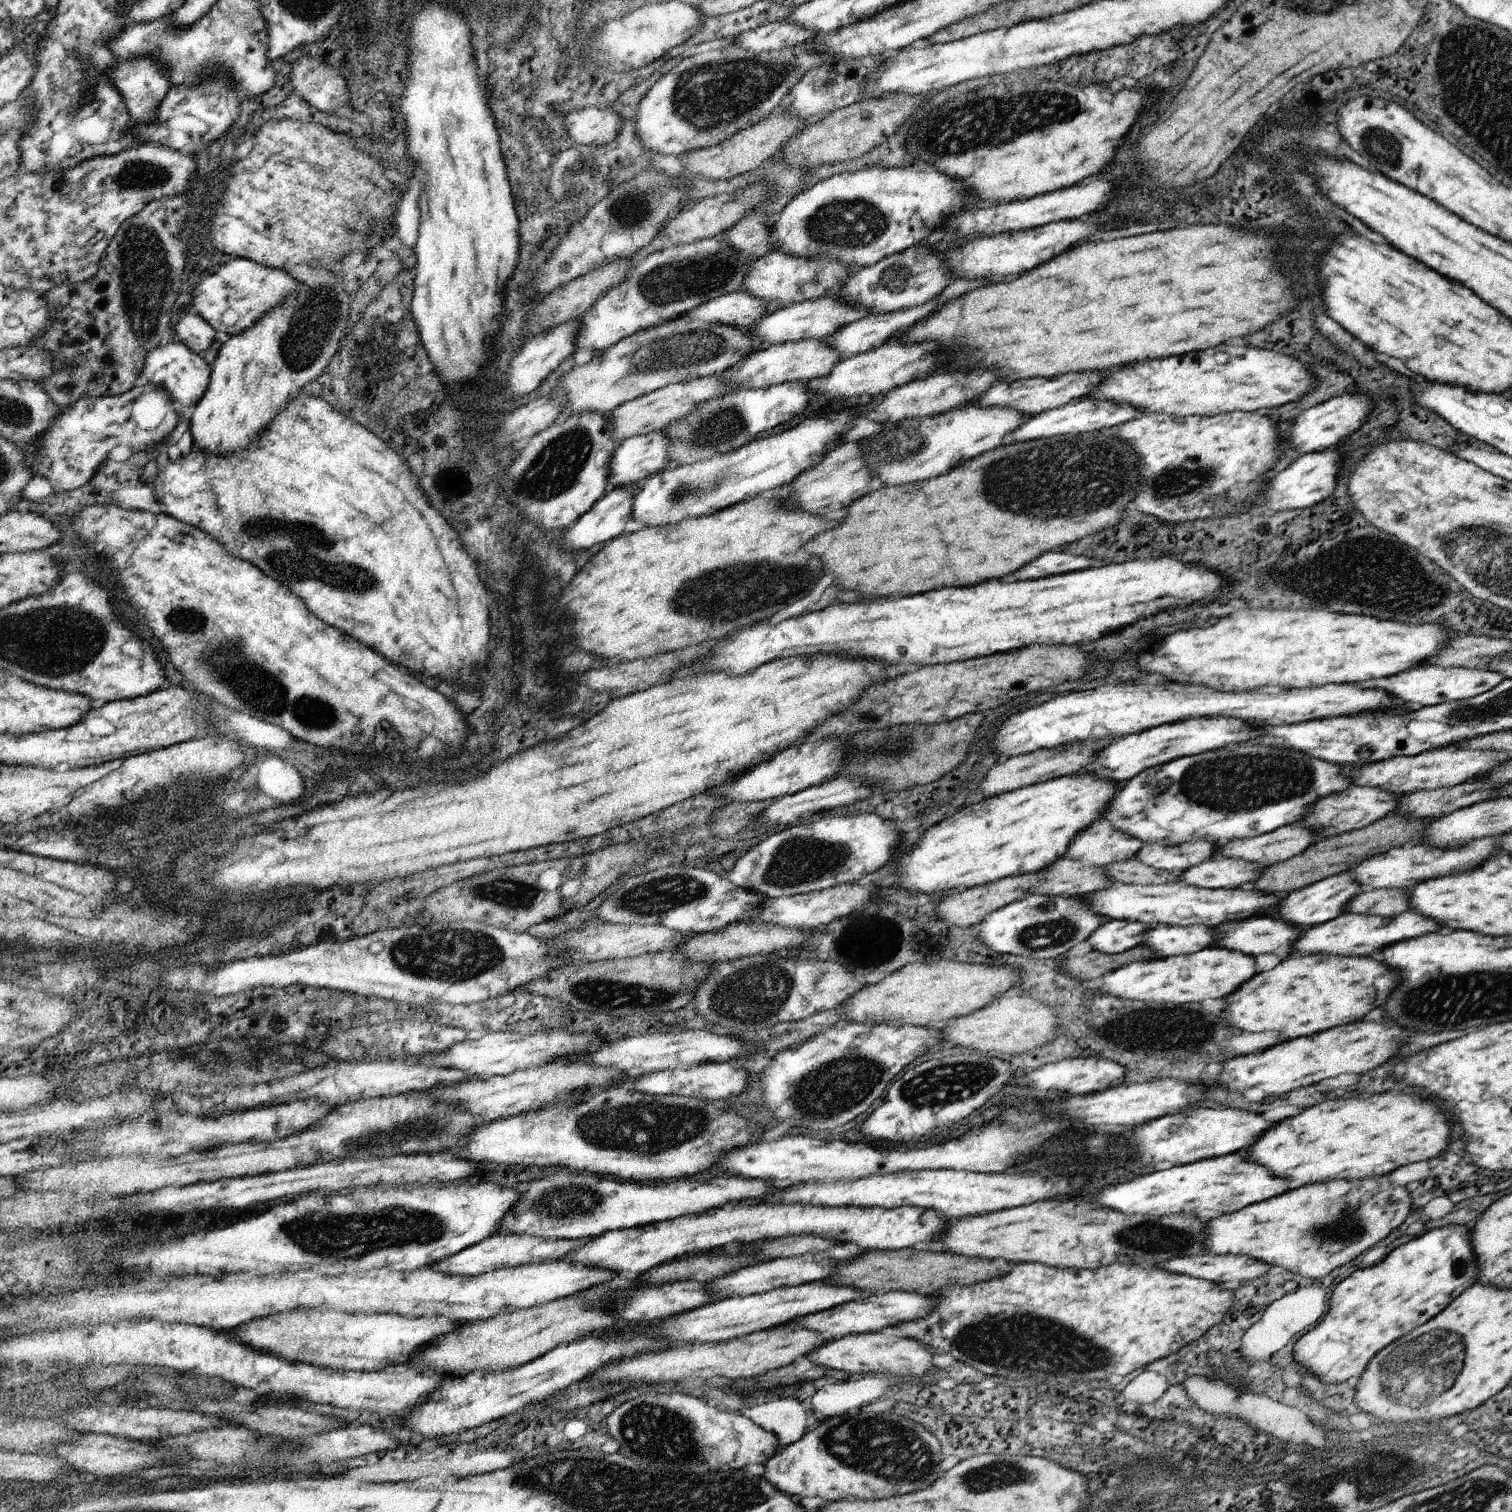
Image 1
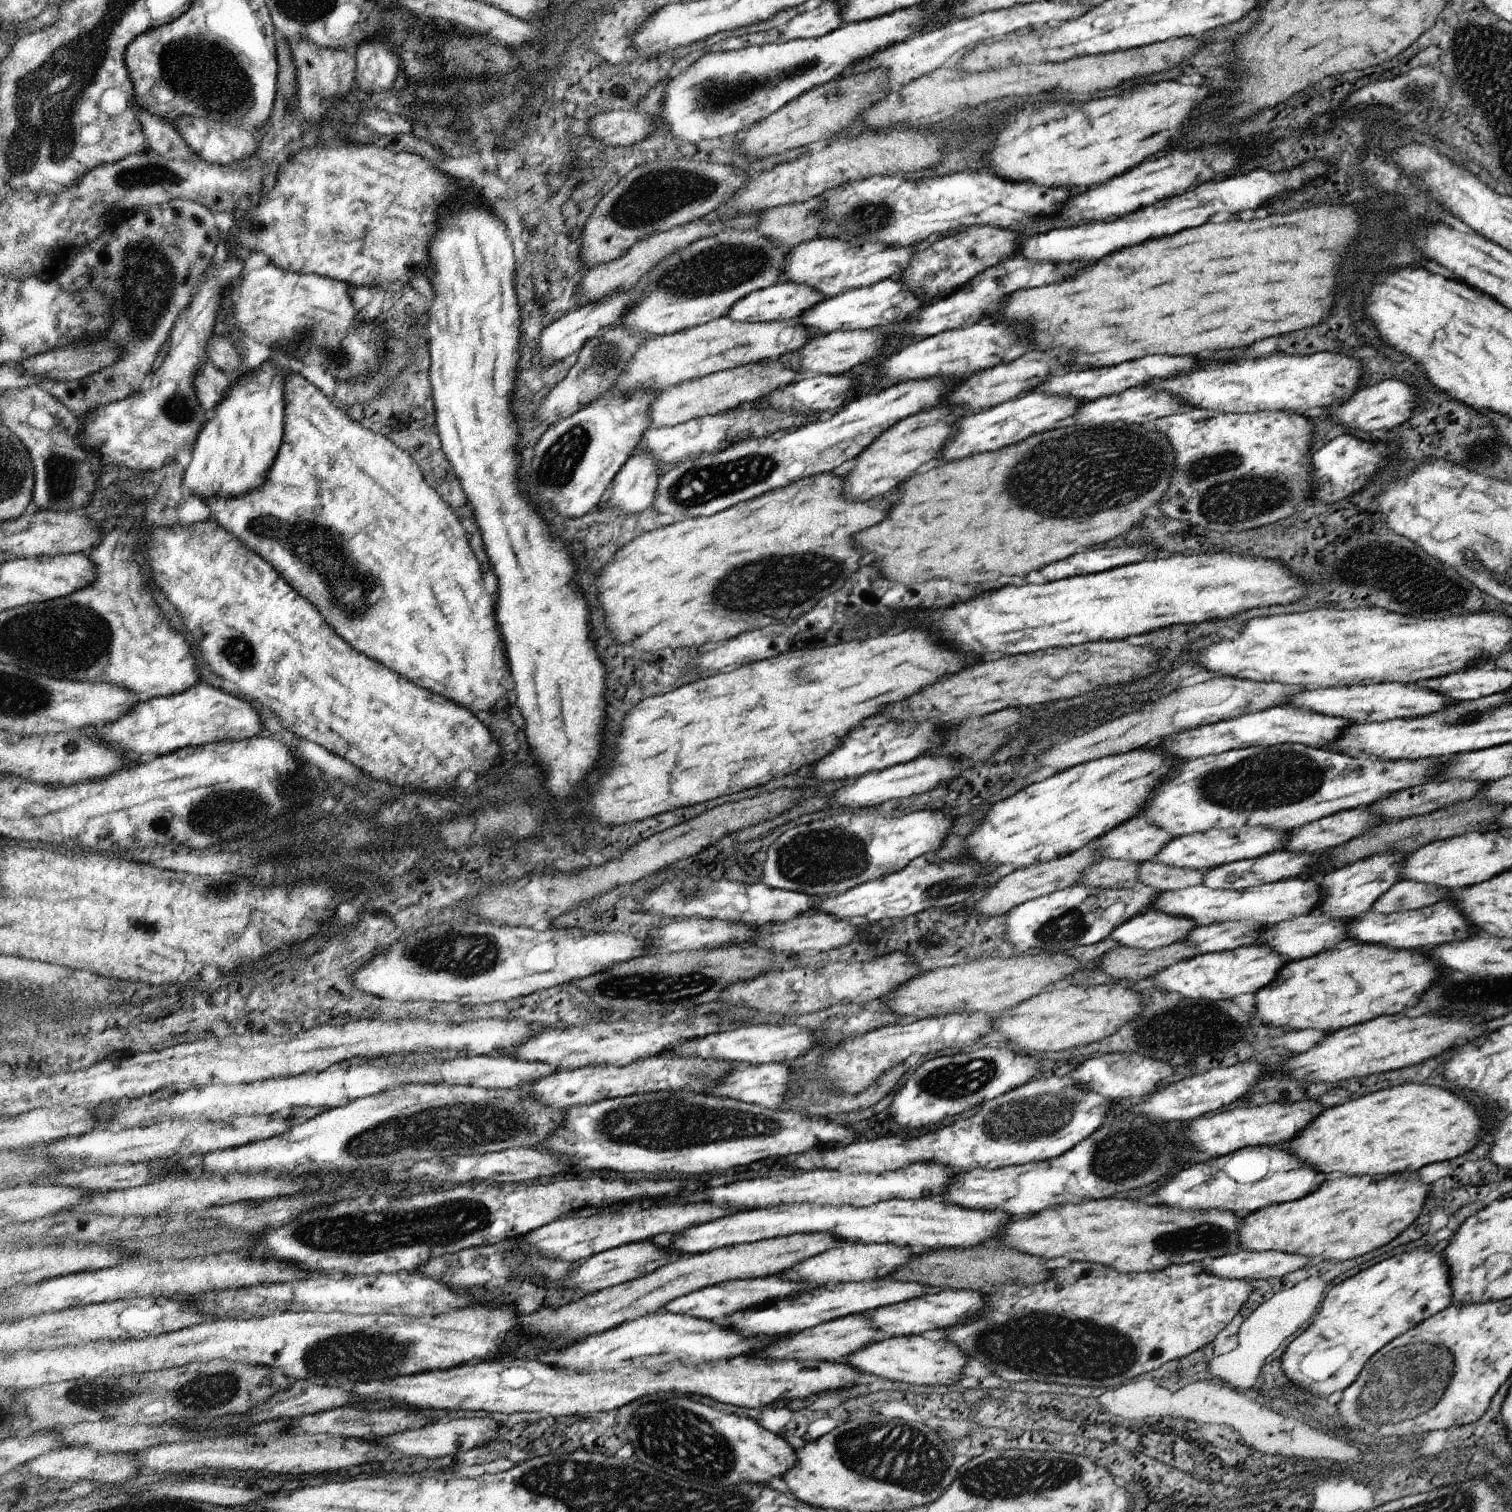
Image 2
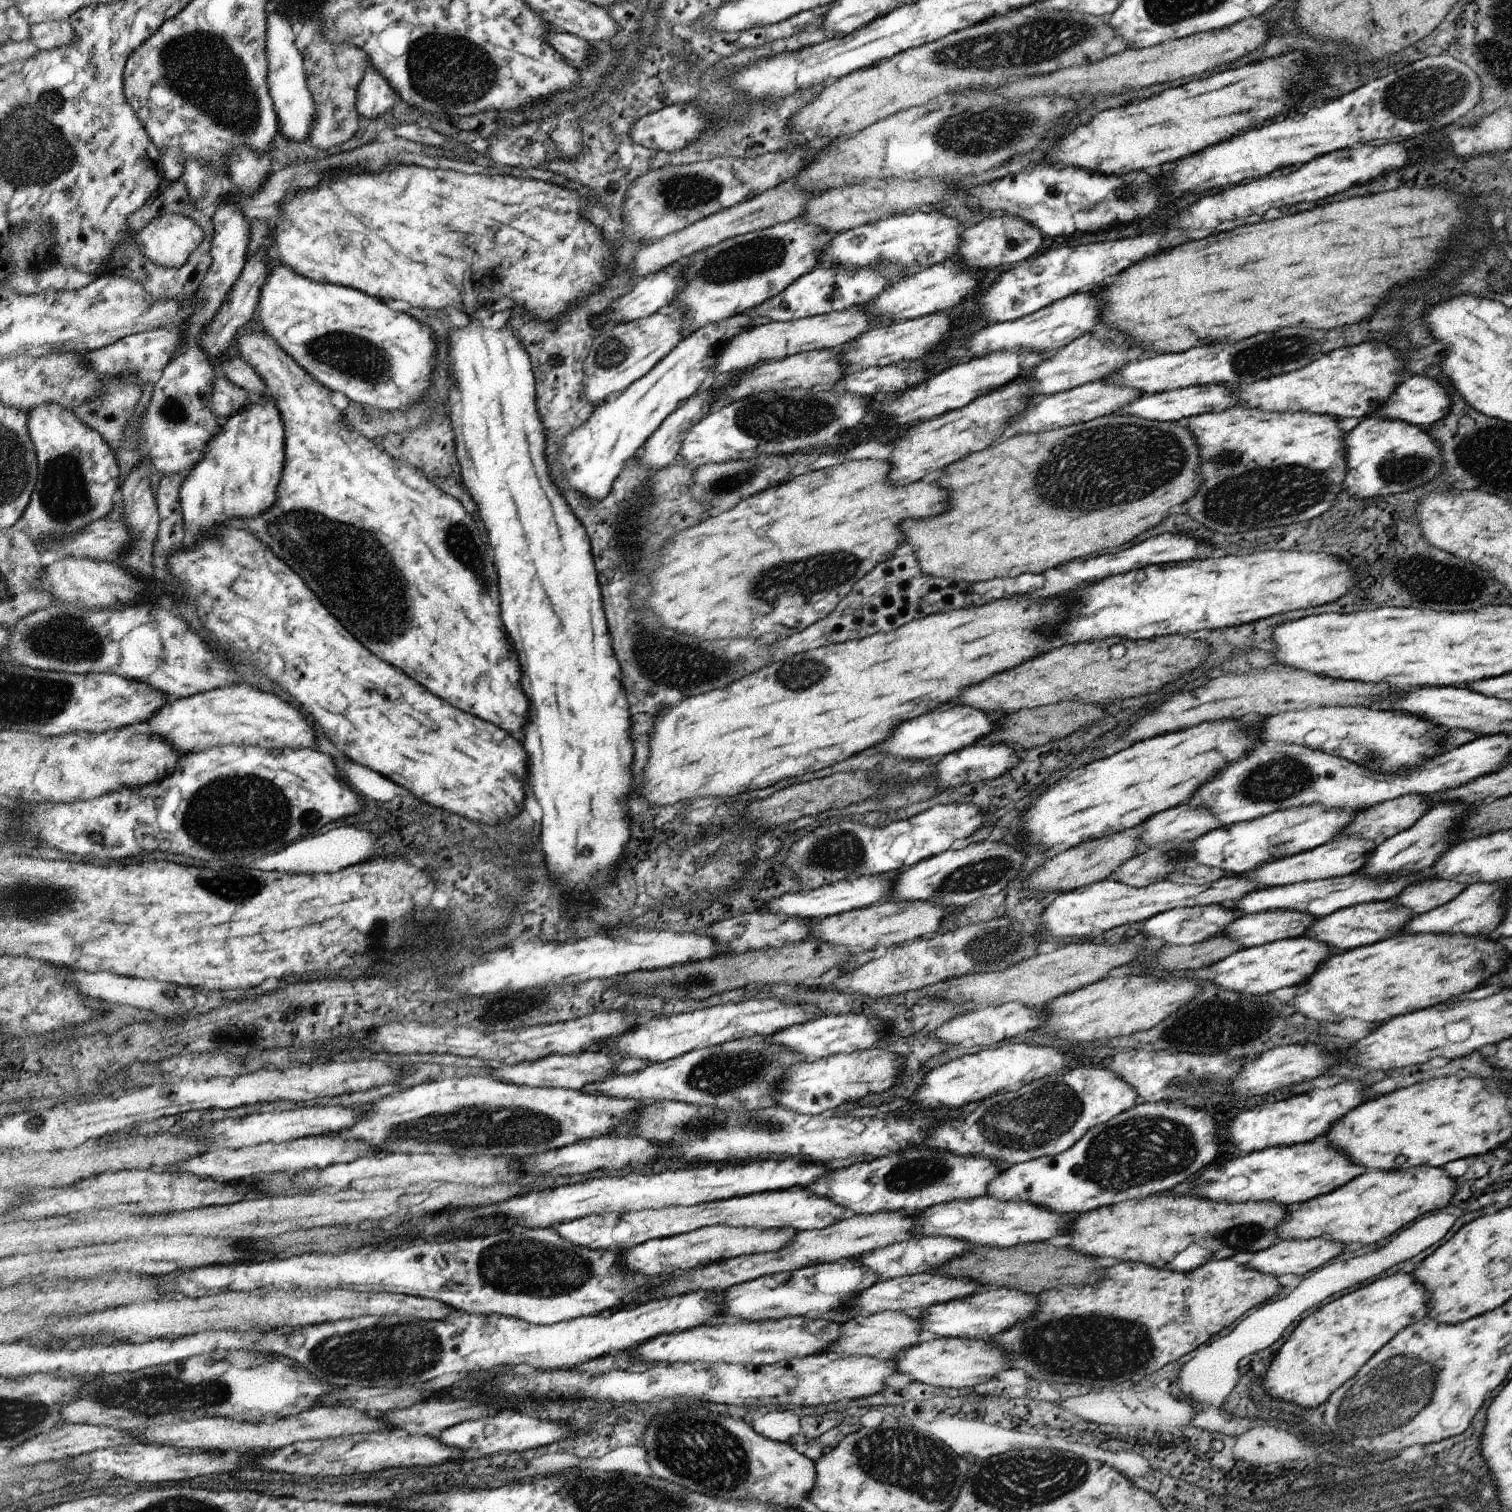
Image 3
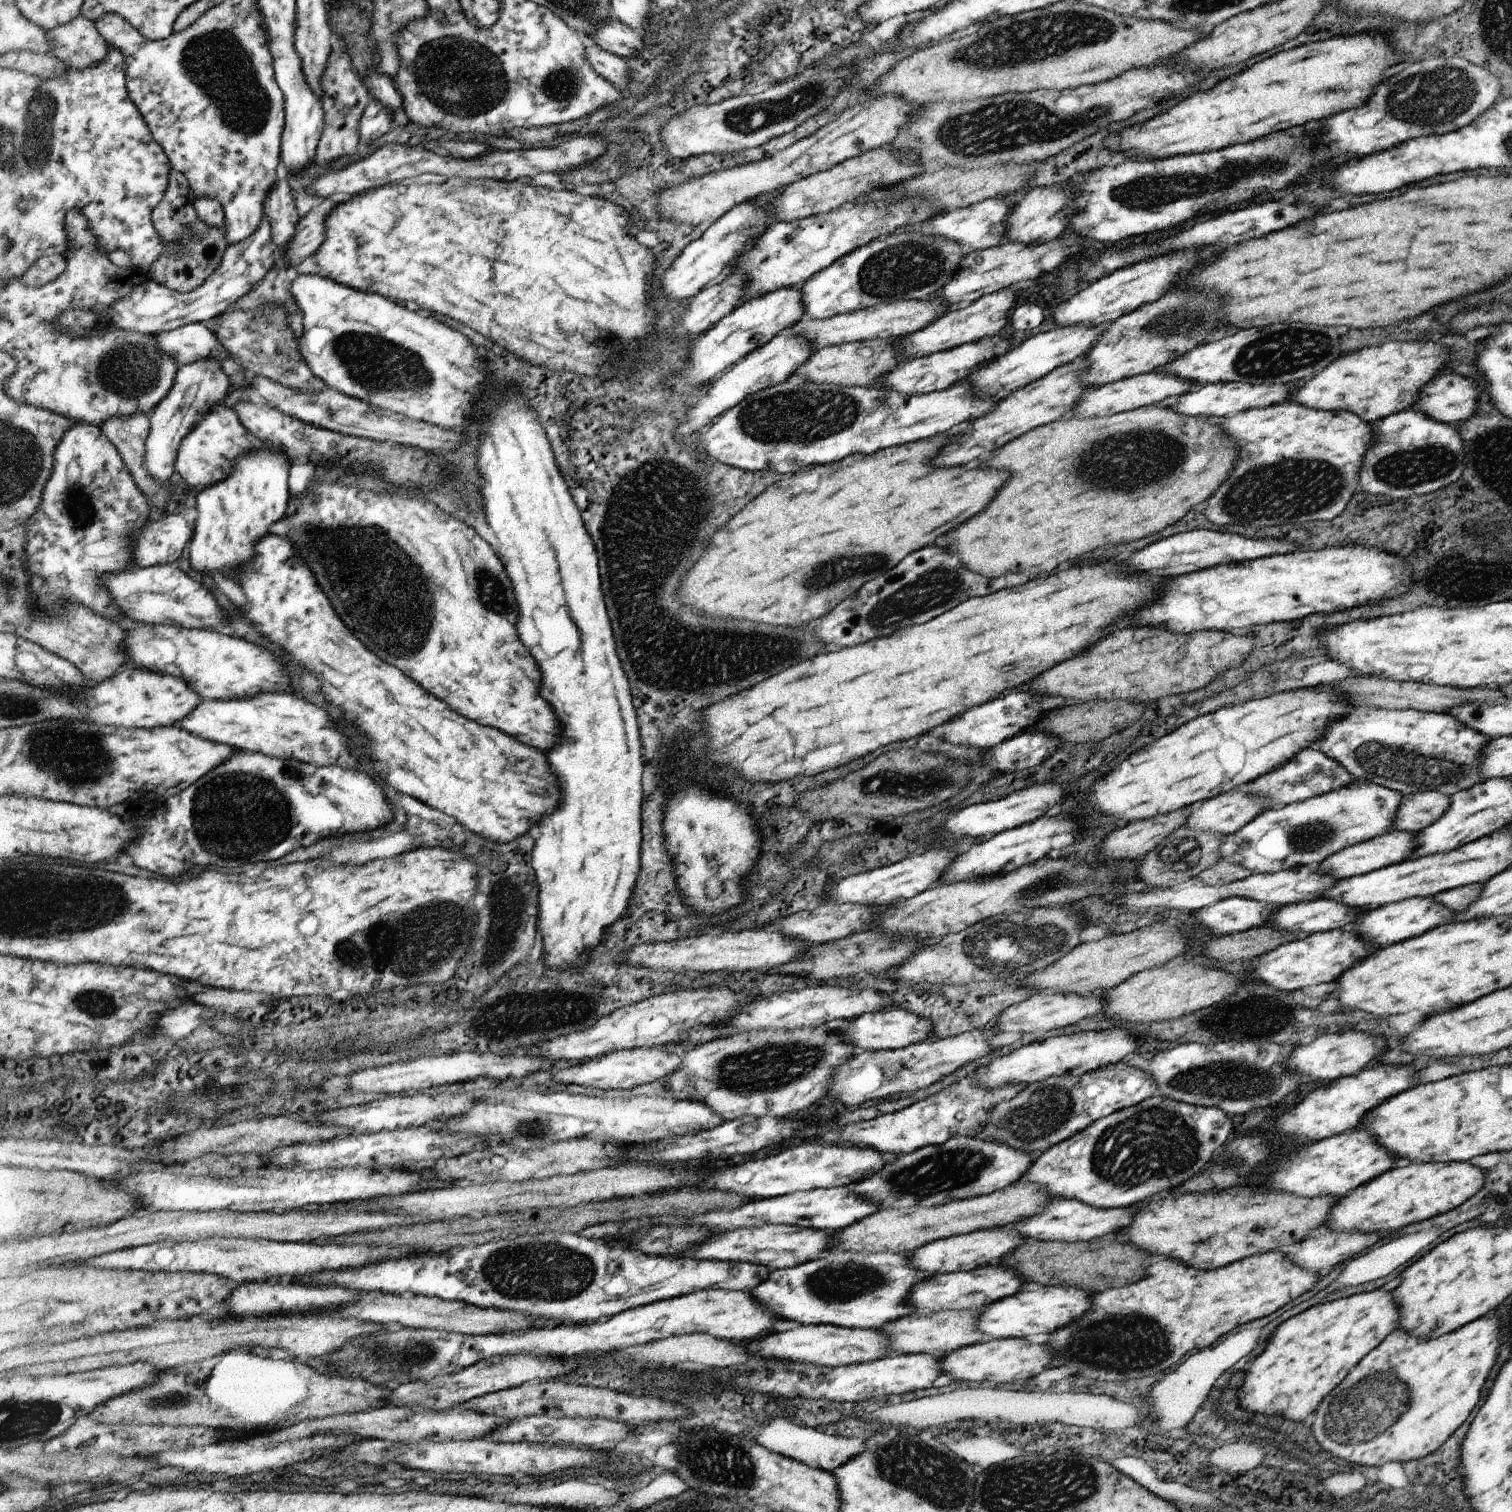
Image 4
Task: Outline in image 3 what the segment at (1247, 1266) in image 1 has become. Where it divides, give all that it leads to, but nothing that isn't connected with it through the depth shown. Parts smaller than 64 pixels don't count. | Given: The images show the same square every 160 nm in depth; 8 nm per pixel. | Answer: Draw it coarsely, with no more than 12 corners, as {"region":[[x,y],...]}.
{"region":[[1322,1238],[1283,1239],[1241,1257],[1281,1276],[1317,1270],[1345,1245]]}

